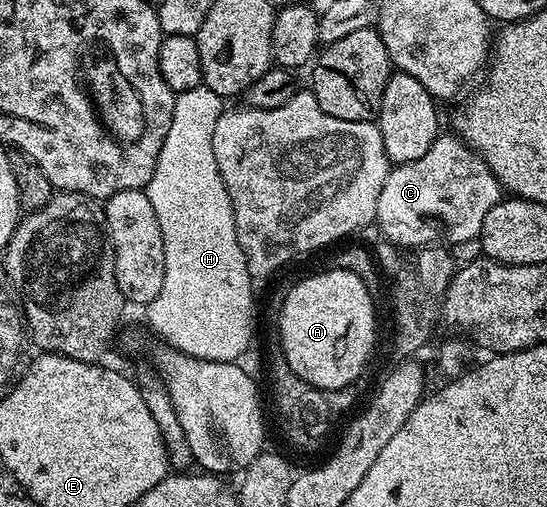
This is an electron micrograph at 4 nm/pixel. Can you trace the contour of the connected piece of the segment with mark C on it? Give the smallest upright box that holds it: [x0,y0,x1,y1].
[379,132,503,248]

